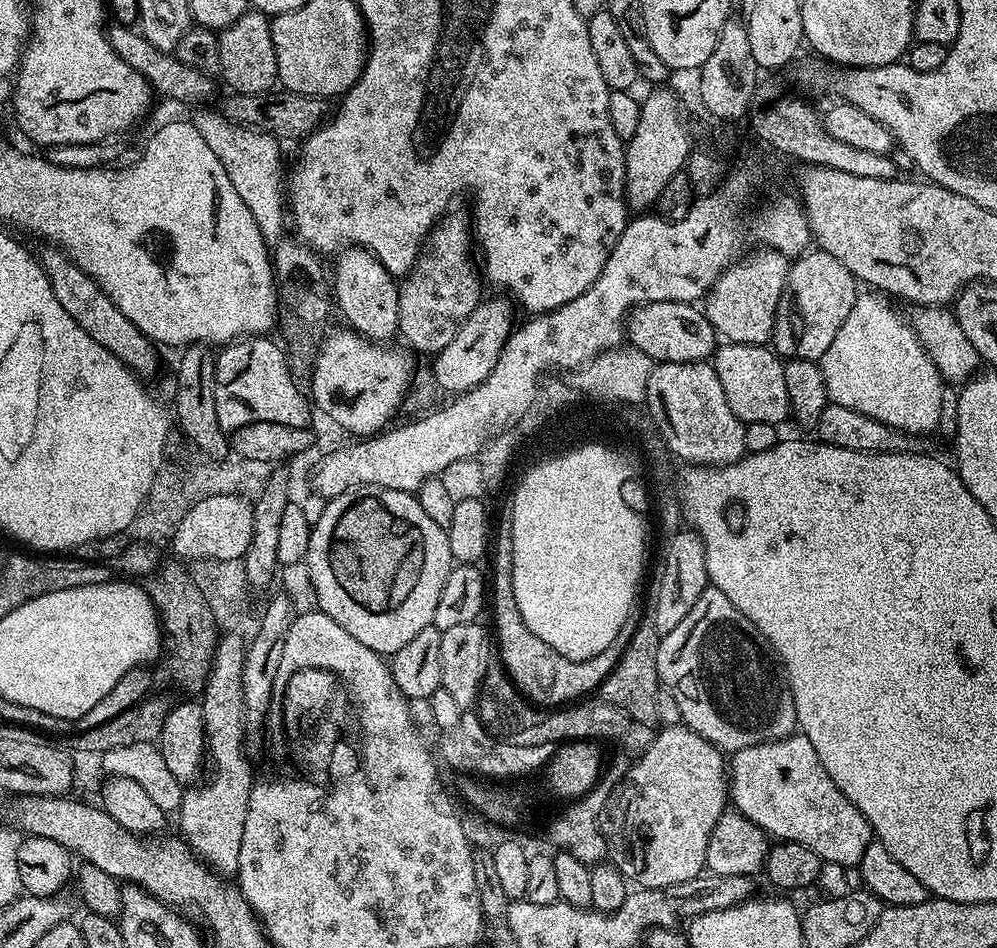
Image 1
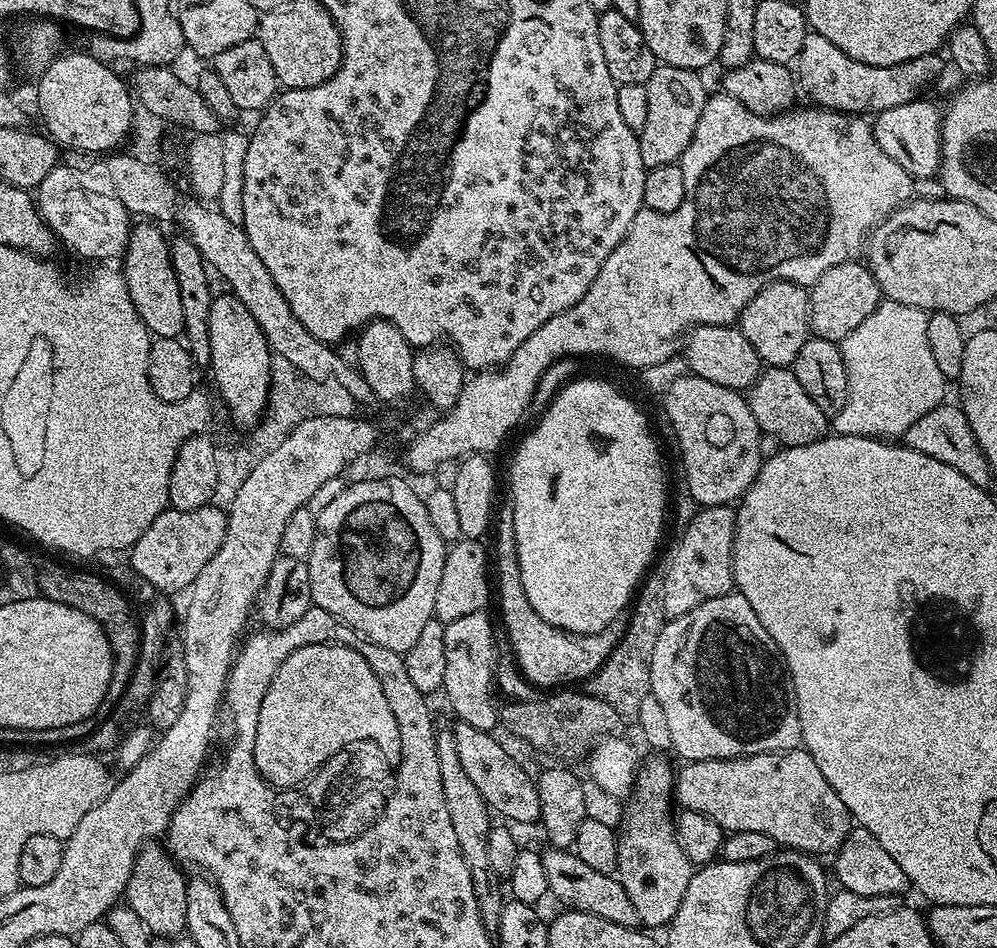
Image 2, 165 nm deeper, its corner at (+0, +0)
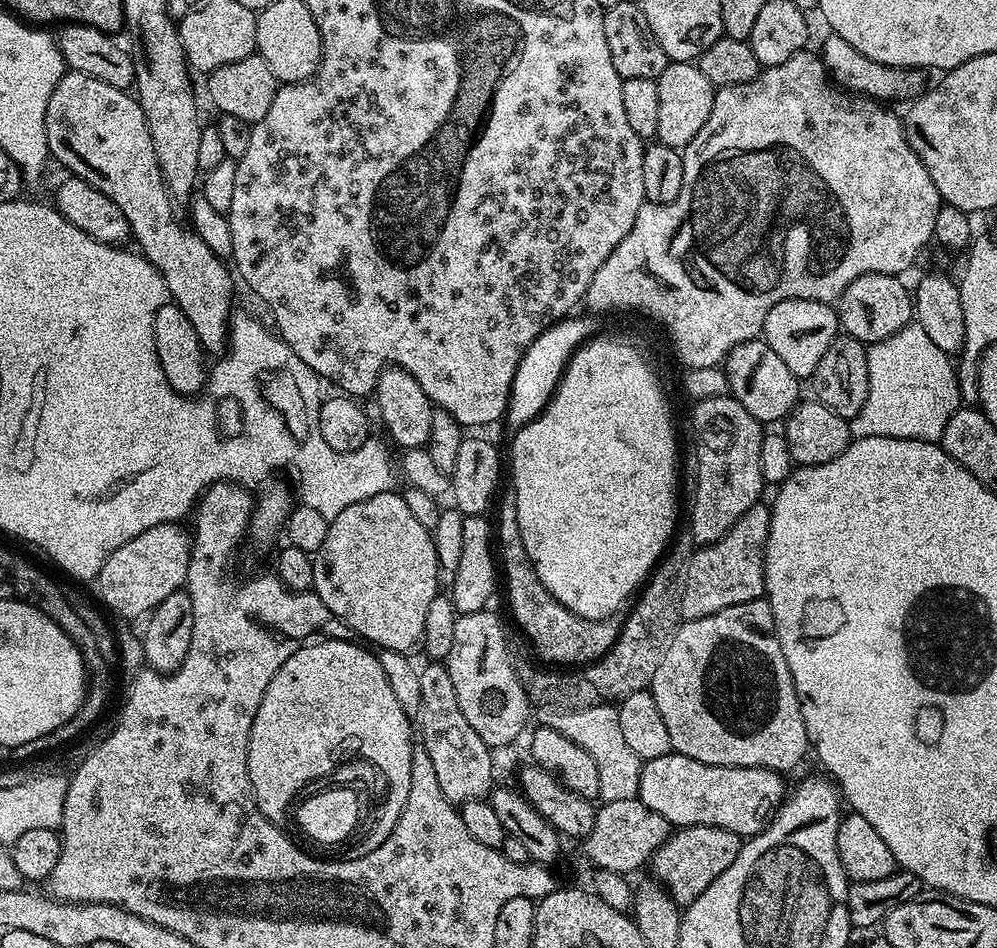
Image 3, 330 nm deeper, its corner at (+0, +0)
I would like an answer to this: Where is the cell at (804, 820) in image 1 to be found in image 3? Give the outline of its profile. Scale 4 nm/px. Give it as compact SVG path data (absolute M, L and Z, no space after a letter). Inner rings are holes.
M668 752L662 758L643 761L641 781L638 782L637 797L654 814L662 814L669 826L689 828L690 826L714 826L730 830L742 838L751 838L763 830L770 817L786 799L785 777L773 768L731 768L703 764L694 758L686 758L680 752Z

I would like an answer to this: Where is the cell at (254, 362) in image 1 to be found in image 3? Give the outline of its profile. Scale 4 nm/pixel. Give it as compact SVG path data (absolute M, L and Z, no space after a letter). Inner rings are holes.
M68 70L50 94L49 106L46 108L45 134L53 161L56 159L62 167L69 168L68 172L73 177L85 180L122 210L129 223L131 239L140 243L139 251L162 274L169 297L179 306L182 314L190 318L190 326L194 326L194 334L198 334L198 342L204 347L205 353L223 353L229 339L229 321L234 313L233 273L229 265L218 259L214 251L206 246L196 231L180 225L180 220L176 217L177 205L164 185L158 158L154 156L154 142L140 109L140 101L125 89L110 86L98 78L90 78L90 74Z

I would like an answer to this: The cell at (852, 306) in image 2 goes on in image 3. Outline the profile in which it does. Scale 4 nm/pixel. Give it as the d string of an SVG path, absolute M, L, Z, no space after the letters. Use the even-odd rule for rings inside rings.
M871 272L854 278L854 282L846 286L838 301L841 329L867 346L890 338L890 334L898 334L898 330L913 323L914 296L909 285L907 288L902 281L900 276L881 272Z

